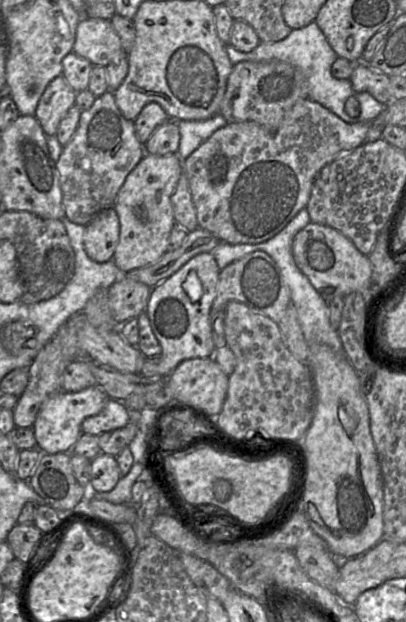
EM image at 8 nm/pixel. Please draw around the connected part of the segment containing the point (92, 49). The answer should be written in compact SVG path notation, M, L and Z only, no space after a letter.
M82 17L76 29L73 52L93 66L106 67L124 51L110 20Z

